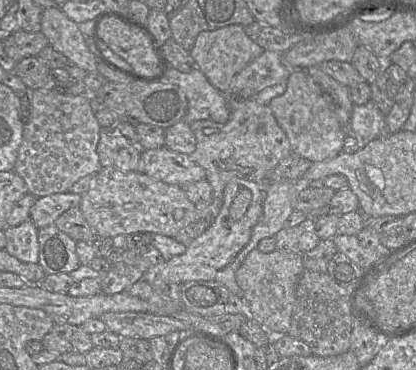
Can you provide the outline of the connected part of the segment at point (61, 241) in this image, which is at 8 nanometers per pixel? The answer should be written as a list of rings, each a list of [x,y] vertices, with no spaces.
[[[55,224],[38,229],[39,264],[45,274],[70,273],[81,265],[76,242]]]

